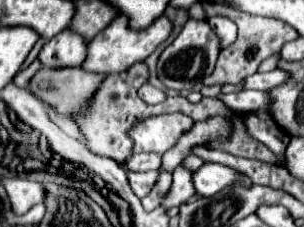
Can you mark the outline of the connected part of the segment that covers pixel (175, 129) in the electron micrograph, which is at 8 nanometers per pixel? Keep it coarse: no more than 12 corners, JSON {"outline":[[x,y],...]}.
{"outline":[[183,113],[141,121],[133,153],[165,155],[195,121]]}

